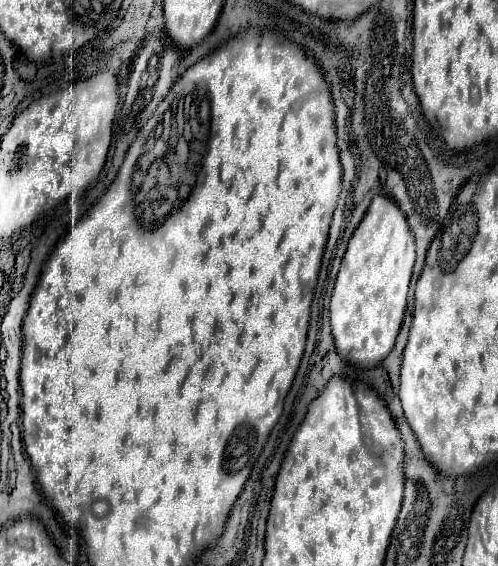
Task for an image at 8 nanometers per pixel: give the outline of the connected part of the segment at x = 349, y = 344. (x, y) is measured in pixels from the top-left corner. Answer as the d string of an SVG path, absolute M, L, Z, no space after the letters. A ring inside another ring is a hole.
M375 196L349 240L329 306L335 348L345 362L375 368L393 350L407 308L413 264L415 242L405 214L391 198Z

